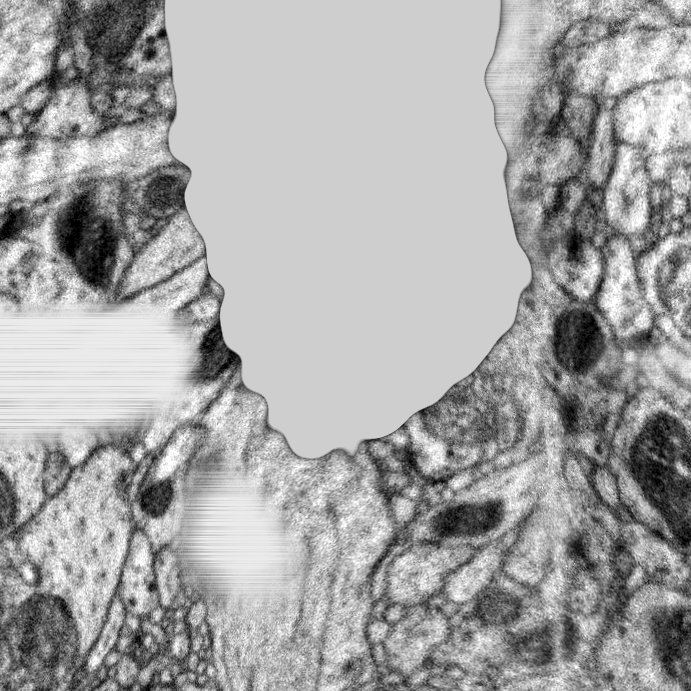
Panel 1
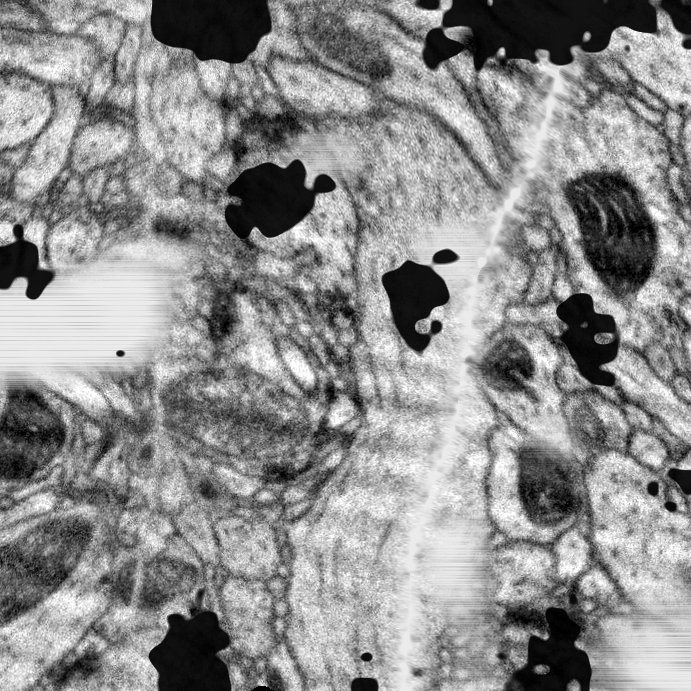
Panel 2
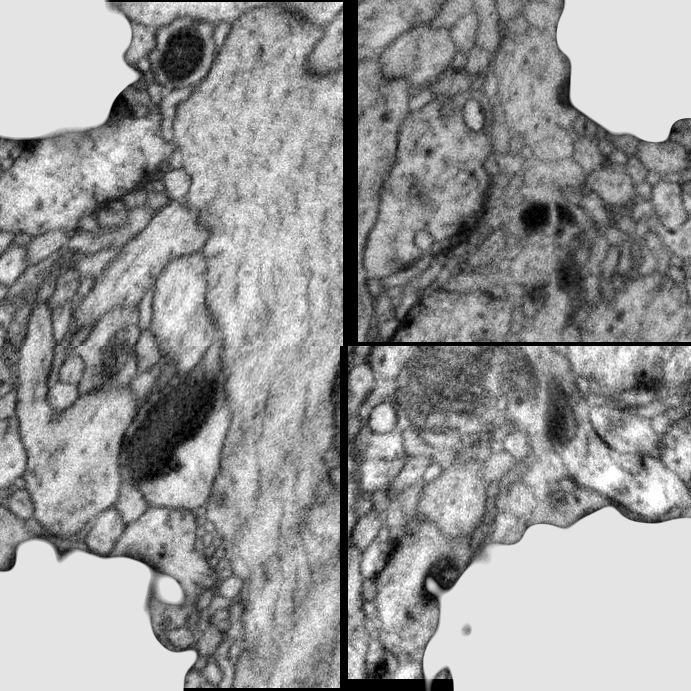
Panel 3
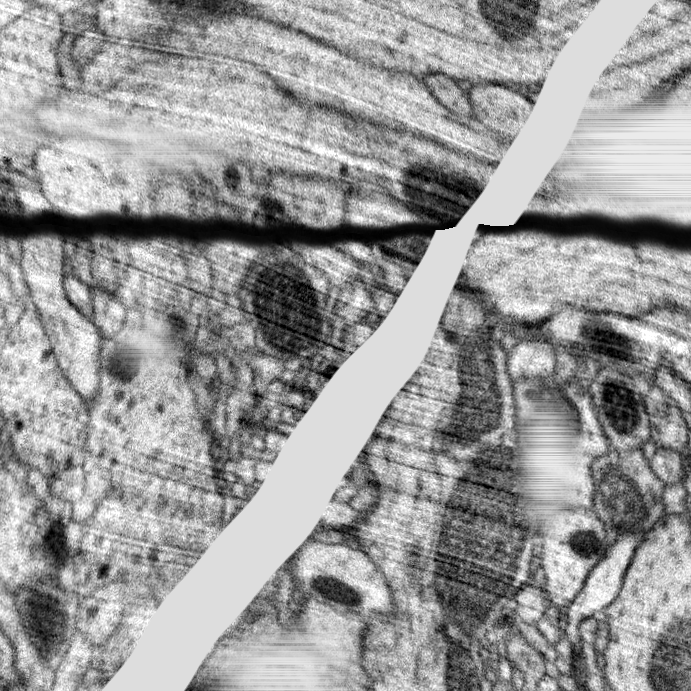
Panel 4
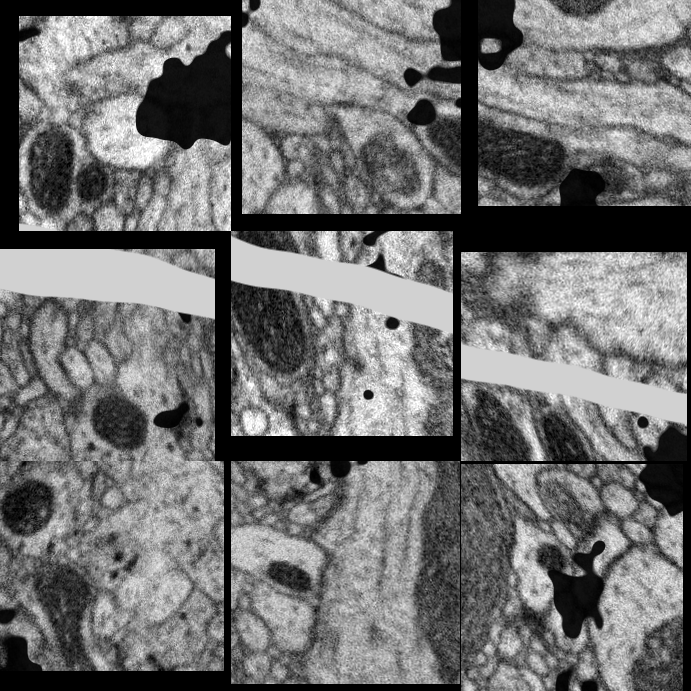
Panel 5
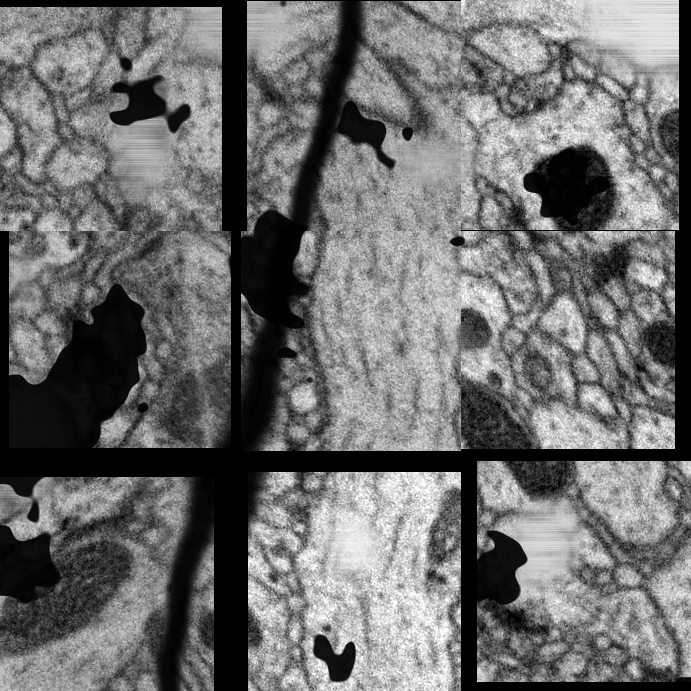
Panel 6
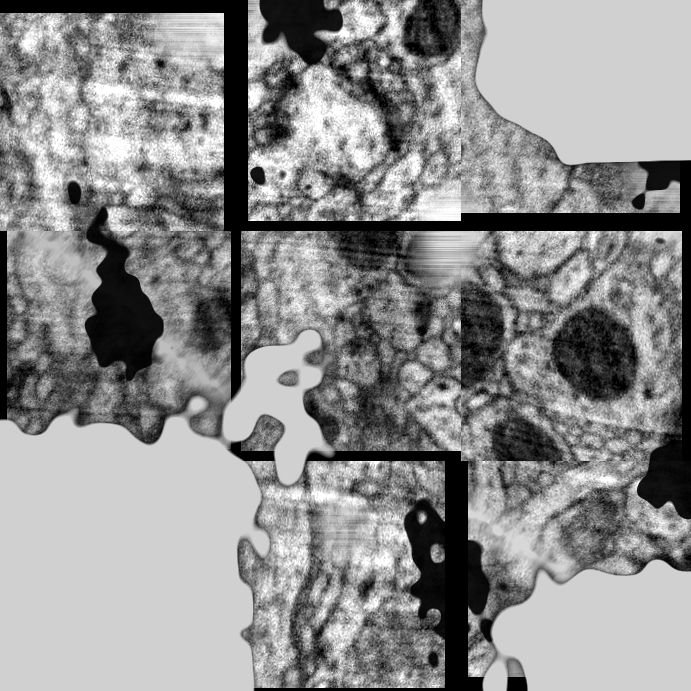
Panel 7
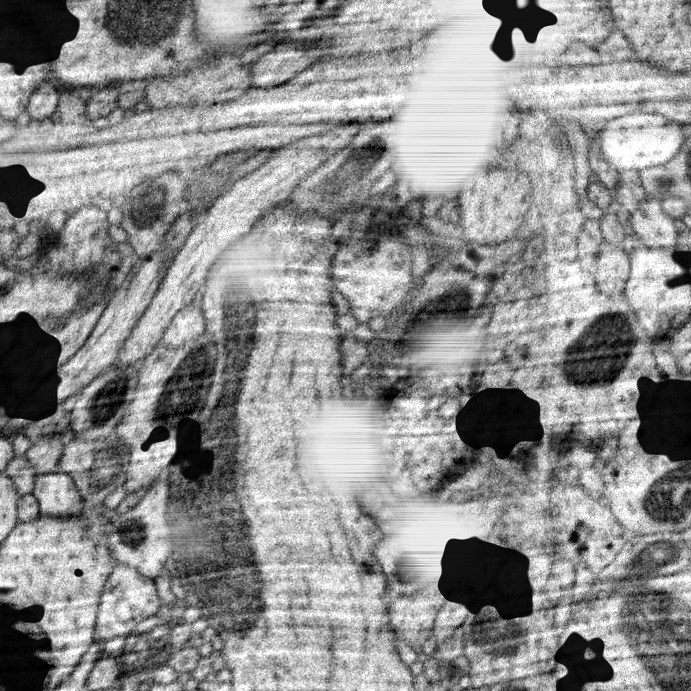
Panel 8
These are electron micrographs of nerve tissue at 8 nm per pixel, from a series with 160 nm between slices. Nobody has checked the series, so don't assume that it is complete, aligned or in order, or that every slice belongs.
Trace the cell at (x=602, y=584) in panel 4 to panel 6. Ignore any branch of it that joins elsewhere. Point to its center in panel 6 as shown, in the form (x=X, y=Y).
(x=591, y=398)

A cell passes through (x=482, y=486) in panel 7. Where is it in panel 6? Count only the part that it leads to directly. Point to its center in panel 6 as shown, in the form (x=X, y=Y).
(x=619, y=468)

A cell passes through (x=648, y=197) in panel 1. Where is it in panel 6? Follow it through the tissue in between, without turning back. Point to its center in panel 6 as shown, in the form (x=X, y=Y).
(x=27, y=104)

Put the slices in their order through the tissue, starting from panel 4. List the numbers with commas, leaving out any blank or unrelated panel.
4, 5, 8, 1, 2, 6, 3, 7

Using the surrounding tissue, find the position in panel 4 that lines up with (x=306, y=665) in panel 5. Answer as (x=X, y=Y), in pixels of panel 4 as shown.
(x=345, y=675)

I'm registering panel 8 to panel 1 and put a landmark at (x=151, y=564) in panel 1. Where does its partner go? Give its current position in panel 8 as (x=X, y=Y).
(x=139, y=578)

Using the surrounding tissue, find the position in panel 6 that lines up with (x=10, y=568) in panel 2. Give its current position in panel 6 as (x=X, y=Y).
(x=27, y=616)

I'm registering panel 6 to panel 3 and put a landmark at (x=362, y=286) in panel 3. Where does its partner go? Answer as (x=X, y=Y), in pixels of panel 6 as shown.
(x=323, y=286)

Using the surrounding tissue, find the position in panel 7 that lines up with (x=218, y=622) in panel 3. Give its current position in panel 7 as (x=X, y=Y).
(x=677, y=421)

